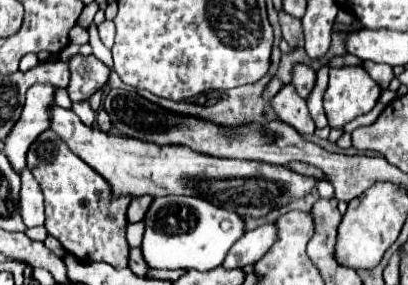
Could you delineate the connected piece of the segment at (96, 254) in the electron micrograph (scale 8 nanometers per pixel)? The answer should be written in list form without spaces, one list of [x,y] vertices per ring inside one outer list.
[[[51,129],[41,133],[29,147],[27,167],[35,173],[35,179],[45,195],[47,233],[59,239],[63,249],[77,259],[103,261],[115,269],[125,269],[129,255],[129,245],[125,239],[125,207],[131,199],[109,199],[105,179],[85,165]]]

